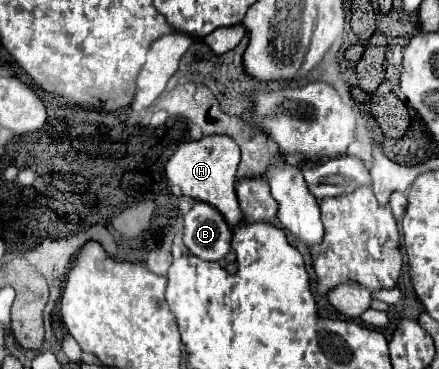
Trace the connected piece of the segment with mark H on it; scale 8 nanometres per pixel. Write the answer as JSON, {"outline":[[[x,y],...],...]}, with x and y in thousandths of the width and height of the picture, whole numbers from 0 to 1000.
{"outline":[[[467,369],[449,385],[421,385],[403,401],[403,412],[385,428],[376,477],[380,488],[408,509],[421,531],[435,531],[440,542],[458,542],[481,553],[503,575],[513,602],[522,612],[540,612],[558,596],[540,526],[535,526],[535,466],[544,444],[544,396],[517,374],[517,369]]]}

